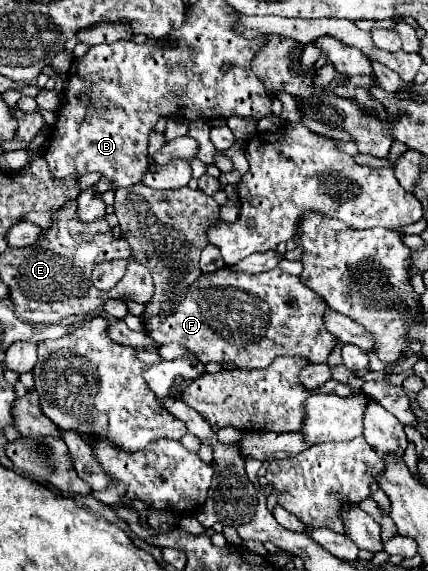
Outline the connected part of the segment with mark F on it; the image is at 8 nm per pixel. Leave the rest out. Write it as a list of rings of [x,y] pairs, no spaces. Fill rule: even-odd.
[[[220,268],[210,274],[202,274],[186,294],[186,298],[176,306],[170,316],[156,316],[146,322],[146,332],[156,342],[178,342],[180,346],[196,352],[202,362],[232,362],[238,368],[264,368],[272,364],[278,356],[304,356],[310,362],[326,362],[328,354],[336,346],[336,338],[324,328],[322,314],[326,310],[324,300],[308,290],[298,276],[290,276],[280,268],[262,274],[238,274],[230,268]]]

